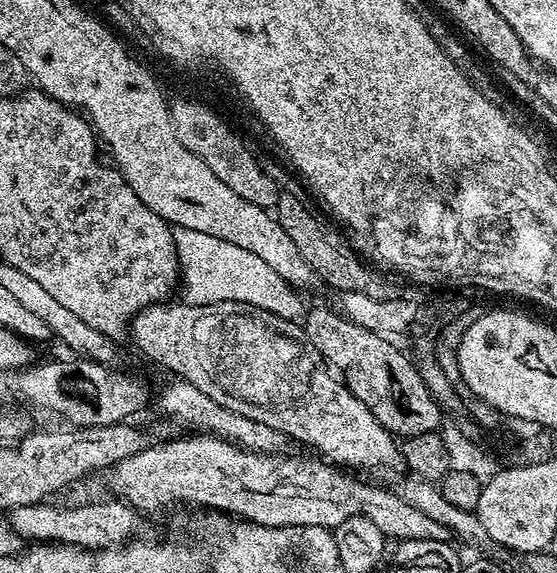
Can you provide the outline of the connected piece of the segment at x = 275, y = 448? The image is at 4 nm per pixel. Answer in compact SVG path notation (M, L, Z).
M177 378L177 379L174 379L173 382L174 382L174 384L167 385L166 388L163 389L162 392L158 394L158 396L155 396L155 404L156 404L156 400L157 400L158 410L161 411L162 414L165 415L167 419L174 420L175 423L182 424L183 427L189 428L189 429L185 429L185 430L192 430L194 433L197 433L197 434L208 434L211 436L219 436L219 437L221 437L222 440L228 440L229 443L235 444L235 445L237 445L237 447L243 448L247 452L257 453L258 456L287 456L287 455L290 455L291 448L289 448L289 447L291 447L291 441L290 441L289 437L287 436L287 434L285 434L284 432L282 432L280 430L275 430L275 428L272 426L264 425L263 422L253 421L251 418L244 417L243 414L233 413L231 410L224 409L223 406L219 406L219 404L217 402L215 402L214 399L209 398L207 396L207 394L203 393L202 390L199 390L198 387L189 384L187 381L185 381L183 379Z

